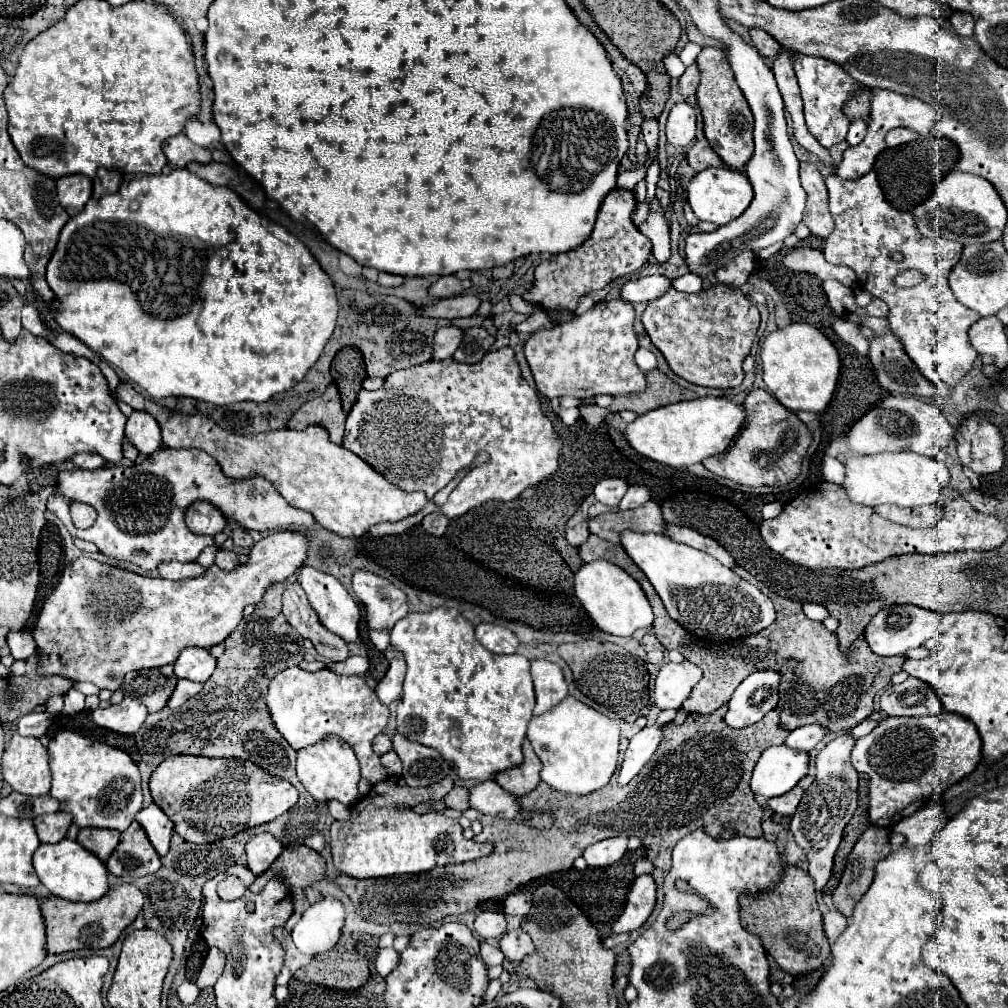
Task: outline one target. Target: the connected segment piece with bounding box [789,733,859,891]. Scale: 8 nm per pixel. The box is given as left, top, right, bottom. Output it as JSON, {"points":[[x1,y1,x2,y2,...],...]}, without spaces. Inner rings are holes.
{"points":[[845,733,845,735,839,735,837,739,829,741,819,751,817,761,815,761,815,767,817,767,815,781,809,785,809,789,805,789,801,805,797,807,795,815,791,817,791,825,789,825,797,845,807,853,809,875,813,877,817,891,821,891,831,877,833,857,835,857,835,851,841,843,843,829,857,809,859,775,851,765,853,745,855,745,855,737]]}

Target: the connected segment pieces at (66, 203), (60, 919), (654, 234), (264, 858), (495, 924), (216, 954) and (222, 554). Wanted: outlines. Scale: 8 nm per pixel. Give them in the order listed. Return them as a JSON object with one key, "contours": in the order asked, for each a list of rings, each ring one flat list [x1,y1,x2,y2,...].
{"contours":[[[67,175,57,179,57,197,71,217,79,215,91,197,91,179,85,175]],[[123,883,119,887,111,887,101,901,95,903,73,903,59,897,49,897,41,901,41,915,45,923,45,951,47,953,65,953,65,951,77,951,77,949,105,949,111,947,121,931,131,925,143,905,143,893,129,883]],[[657,197,651,199,649,203,649,215,647,219,639,225,639,231,651,239,653,243,653,255,659,263,665,263,669,259,669,223,665,219,663,207,659,205]],[[261,833,257,837,253,837,247,847,247,865,251,869,253,875,261,875,269,869,269,865,281,855,283,847,281,843,271,835,271,833]],[[483,911,475,919,475,933,483,939,491,937,501,937,505,933,505,915,503,913,493,913,493,911]],[[209,949,209,955,205,957,205,963,199,971,197,985,201,989,213,987,215,981,219,979,219,975,223,973,223,967,225,967,225,953,221,949]],[[219,549,217,555,215,555,215,565,229,571,229,569,235,569,239,565,239,559,237,559,237,553,231,551,231,549]]]}

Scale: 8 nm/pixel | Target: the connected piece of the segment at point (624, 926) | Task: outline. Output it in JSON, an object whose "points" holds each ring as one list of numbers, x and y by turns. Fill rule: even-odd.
{"points":[[641,875,635,879,623,913,615,919,611,931,613,933,631,933,639,929,655,907,655,881,651,875]]}

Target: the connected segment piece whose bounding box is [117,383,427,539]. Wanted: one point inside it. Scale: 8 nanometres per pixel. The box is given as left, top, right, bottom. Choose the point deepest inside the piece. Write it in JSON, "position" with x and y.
{"position":[345,494]}

